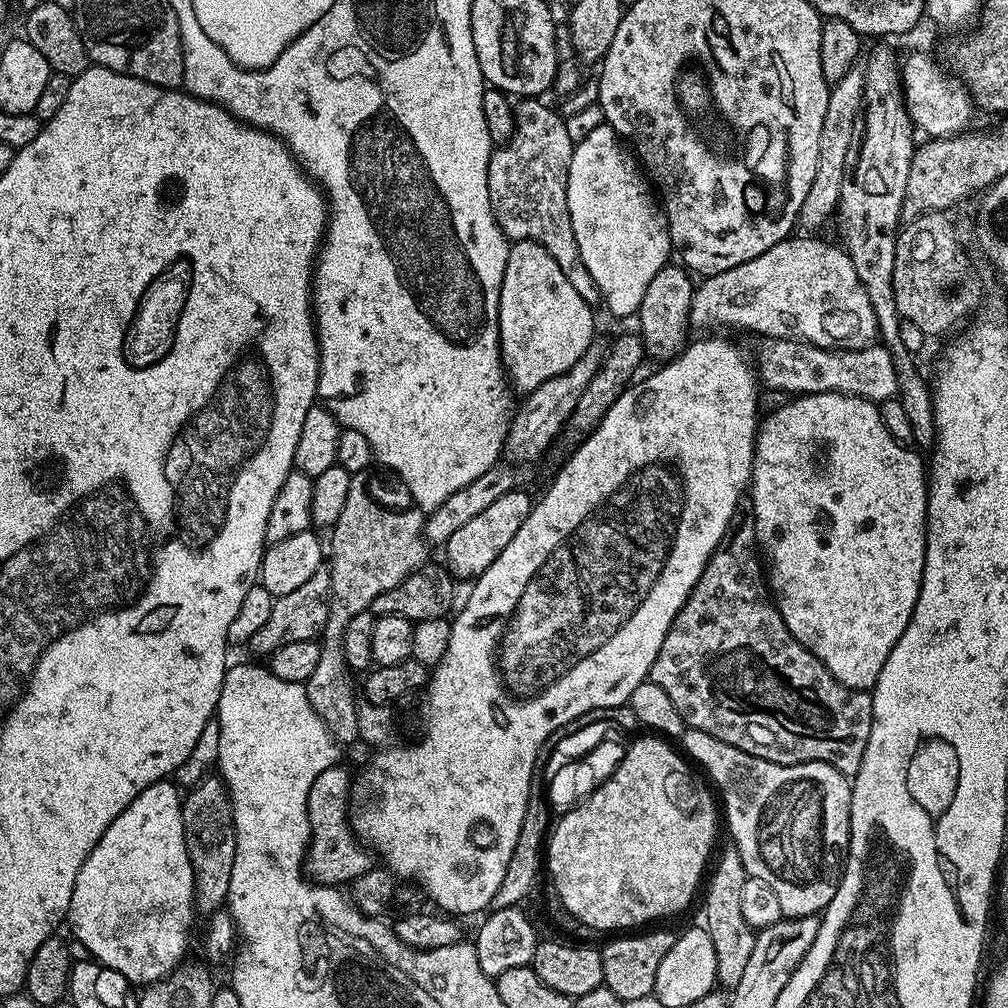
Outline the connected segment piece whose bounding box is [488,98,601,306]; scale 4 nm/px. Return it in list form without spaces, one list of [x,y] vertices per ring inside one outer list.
[[[540,98],[521,99],[514,108],[516,125],[511,138],[488,157],[488,197],[492,213],[509,241],[533,240],[550,250],[550,258],[562,266],[562,274],[570,278],[570,286],[582,294],[585,302],[596,306],[601,303],[600,291],[578,254],[566,202],[574,141],[568,133],[567,119],[544,102]]]

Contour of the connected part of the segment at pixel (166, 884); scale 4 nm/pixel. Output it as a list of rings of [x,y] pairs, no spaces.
[[[160,780],[142,790],[110,822],[106,834],[90,850],[86,862],[78,870],[74,894],[66,917],[72,923],[71,935],[86,946],[91,959],[118,970],[134,986],[147,986],[163,980],[180,967],[188,952],[188,935],[192,932],[192,908],[196,904],[196,882],[190,858],[186,854],[186,838],[182,830],[182,796],[175,783]]]

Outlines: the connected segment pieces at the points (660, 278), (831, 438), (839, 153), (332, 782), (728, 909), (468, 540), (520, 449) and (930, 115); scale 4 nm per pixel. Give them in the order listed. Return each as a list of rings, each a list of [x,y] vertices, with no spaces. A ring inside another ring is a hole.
[[[675,263],[665,264],[662,270],[658,270],[658,274],[654,274],[650,286],[646,286],[646,295],[642,297],[642,306],[638,313],[638,321],[640,320],[638,332],[644,341],[645,353],[651,359],[653,356],[654,359],[660,360],[656,362],[675,360],[684,351],[686,341],[689,339],[688,315],[692,305],[694,280],[687,268]]]
[[[810,392],[800,394],[800,402],[793,402],[791,398],[785,399],[784,402],[781,408],[774,409],[765,420],[763,417],[759,421],[750,481],[752,513],[756,519],[756,539],[766,567],[770,596],[783,621],[786,622],[787,629],[800,644],[810,649],[826,665],[836,680],[847,688],[869,691],[876,687],[878,673],[882,666],[886,666],[886,658],[890,650],[894,650],[898,638],[902,638],[902,630],[906,630],[914,606],[918,602],[920,583],[924,577],[928,529],[926,468],[924,472],[919,451],[898,443],[886,430],[879,407],[873,401],[863,400],[860,396],[847,396],[841,392]]]
[[[860,66],[852,68],[850,74],[846,74],[846,78],[842,78],[828,89],[826,115],[818,142],[818,170],[815,171],[814,182],[811,183],[810,191],[802,202],[798,221],[802,228],[804,226],[808,230],[818,229],[831,215],[835,215],[839,207],[841,188],[848,176],[850,153],[854,148],[858,121],[863,111],[864,71]]]
[[[337,766],[322,770],[322,774],[314,778],[314,786],[310,786],[306,810],[312,841],[308,843],[306,853],[306,872],[317,884],[348,886],[374,867],[373,853],[358,839],[348,818],[352,782],[350,772],[348,776],[343,766]]]
[[[728,846],[721,854],[716,869],[714,868],[715,864],[707,877],[706,891],[703,893],[705,896],[702,924],[708,929],[710,942],[714,942],[717,985],[731,990],[738,986],[742,973],[750,963],[750,953],[753,952],[756,941],[756,932],[748,925],[745,915],[742,914],[742,886],[746,886],[749,874],[742,866],[742,858],[735,846]]]
[[[517,490],[510,494],[502,494],[502,498],[497,498],[482,514],[475,518],[470,518],[470,522],[465,522],[453,536],[448,539],[448,543],[443,545],[443,559],[446,561],[446,567],[453,577],[461,581],[475,581],[477,576],[483,574],[487,568],[510,546],[510,541],[514,539],[514,534],[518,534],[518,529],[522,527],[522,522],[532,513],[533,497],[527,496],[527,491]]]
[[[593,346],[588,349],[584,357],[572,367],[571,372],[563,372],[558,378],[554,378],[549,384],[544,384],[537,388],[535,392],[527,397],[528,400],[520,408],[520,413],[511,417],[508,426],[508,437],[504,439],[504,452],[507,453],[513,461],[533,462],[539,458],[544,447],[555,438],[560,432],[560,427],[565,427],[566,421],[571,416],[574,406],[578,406],[578,398],[582,391],[581,386],[590,382],[590,378],[595,374],[596,369],[600,367],[602,359],[601,349]],[[572,378],[576,379],[578,384],[572,384]]]
[[[912,52],[908,57],[903,57],[899,65],[900,83],[903,85],[904,106],[908,110],[908,117],[917,129],[920,128],[928,138],[937,136],[959,136],[961,132],[969,131],[973,127],[972,115],[978,112],[972,100],[972,93],[965,87],[963,81],[955,75],[943,72],[930,57],[924,52]]]

